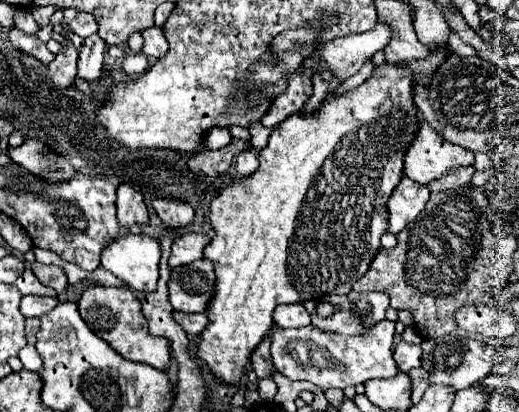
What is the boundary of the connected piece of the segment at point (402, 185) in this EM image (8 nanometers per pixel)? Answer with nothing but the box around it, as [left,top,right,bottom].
[388,175,430,235]

